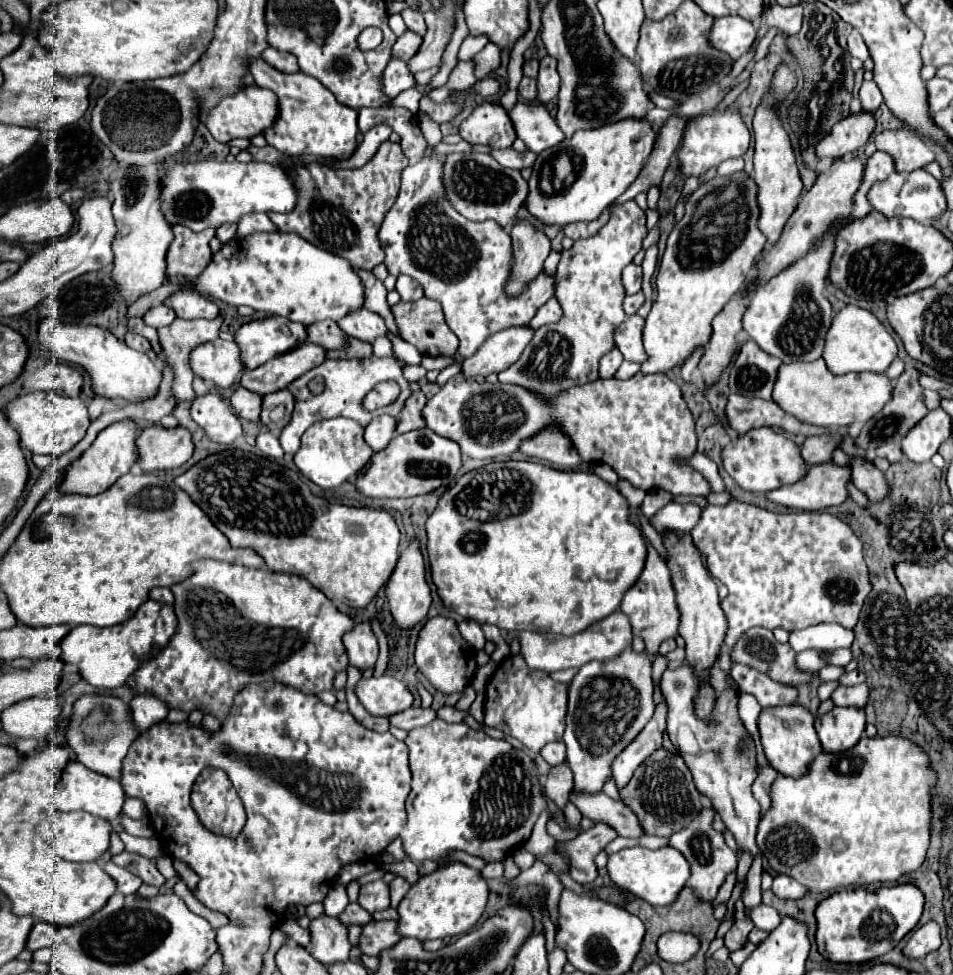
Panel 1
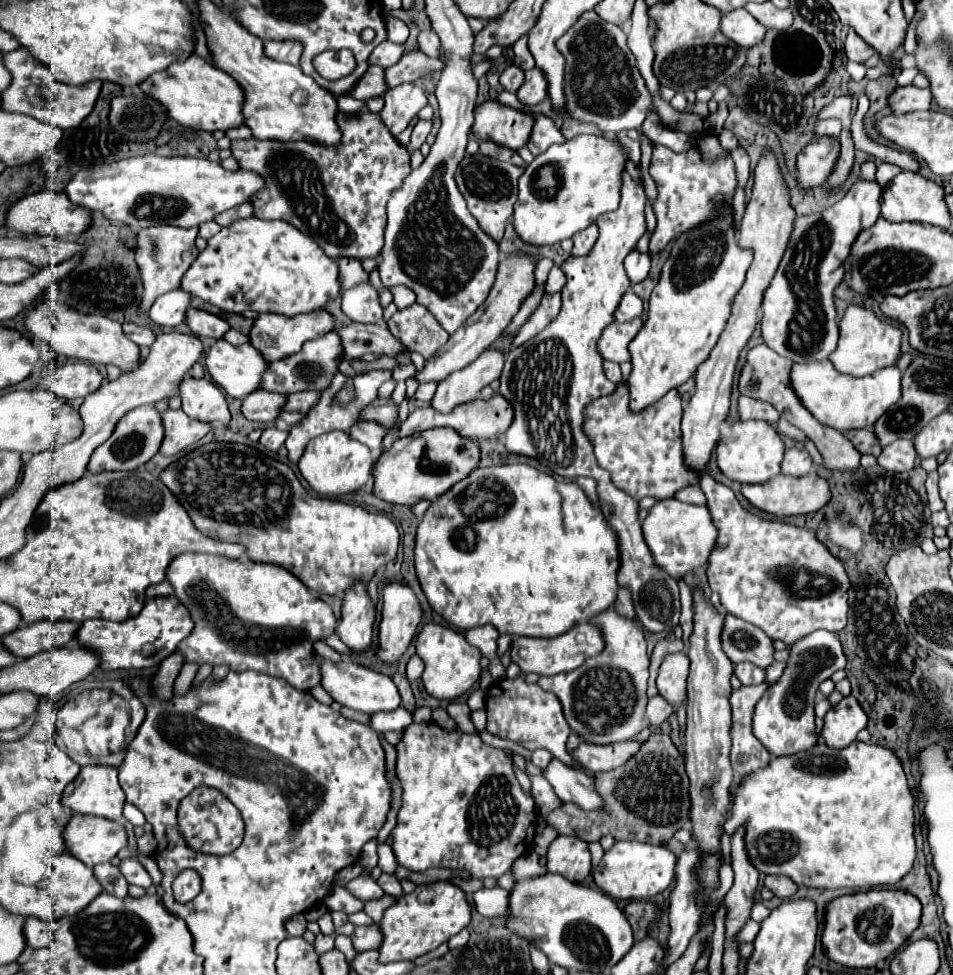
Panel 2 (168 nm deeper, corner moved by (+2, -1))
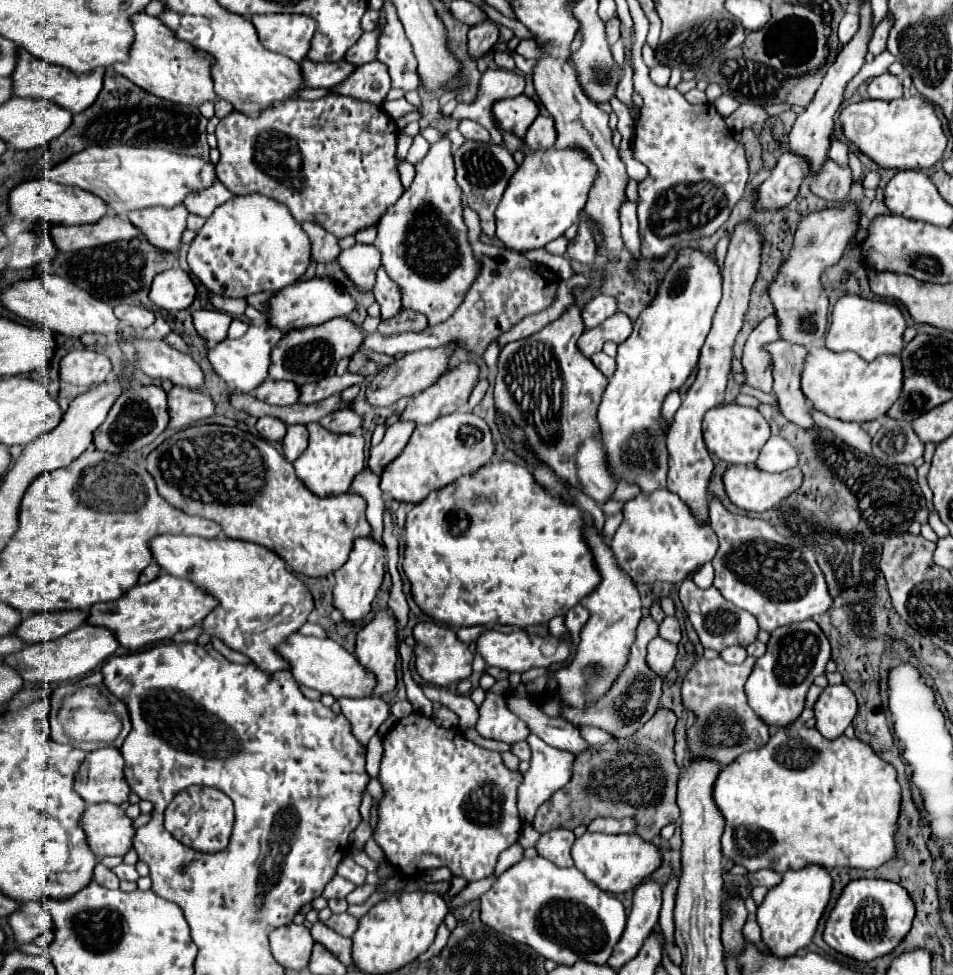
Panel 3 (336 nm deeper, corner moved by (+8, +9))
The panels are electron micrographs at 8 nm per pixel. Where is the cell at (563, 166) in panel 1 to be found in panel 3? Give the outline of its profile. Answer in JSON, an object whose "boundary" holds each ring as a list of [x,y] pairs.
{"boundary":[[[547,149],[533,151],[525,157],[513,173],[495,211],[497,237],[511,251],[525,253],[545,247],[549,241],[561,237],[585,207],[587,193],[595,181],[595,165],[581,149]]]}

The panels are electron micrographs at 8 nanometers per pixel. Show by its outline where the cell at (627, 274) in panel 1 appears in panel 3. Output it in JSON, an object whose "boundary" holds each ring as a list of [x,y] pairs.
{"boundary":[[[625,199],[623,205],[619,207],[619,221],[621,221],[621,237],[625,241],[625,249],[633,255],[639,257],[639,233],[637,233],[637,213],[635,213],[635,203]]]}

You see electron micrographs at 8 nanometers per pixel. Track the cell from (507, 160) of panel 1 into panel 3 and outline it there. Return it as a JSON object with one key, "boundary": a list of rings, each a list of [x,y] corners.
{"boundary":[[[461,119],[457,129],[459,129],[459,133],[465,139],[471,139],[471,141],[483,141],[483,143],[487,143],[491,139],[489,131],[485,127],[481,127],[477,121],[471,121],[471,119]]]}

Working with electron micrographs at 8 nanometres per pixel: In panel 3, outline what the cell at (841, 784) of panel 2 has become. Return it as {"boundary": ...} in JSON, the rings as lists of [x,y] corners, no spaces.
{"boundary":[[[789,725],[787,729],[777,729],[771,733],[771,739],[767,741],[767,745],[763,745],[763,749],[755,749],[749,753],[739,755],[735,761],[731,761],[731,765],[723,767],[715,779],[713,785],[713,801],[715,805],[721,809],[721,815],[725,817],[725,831],[721,835],[721,853],[725,859],[733,861],[735,865],[743,865],[749,871],[759,871],[759,869],[773,869],[777,873],[785,873],[787,869],[801,869],[807,863],[817,863],[823,865],[827,869],[833,867],[861,867],[861,869],[873,869],[883,865],[885,861],[895,857],[895,823],[899,817],[899,805],[901,805],[901,787],[897,783],[897,771],[881,761],[881,757],[877,757],[877,753],[865,745],[859,739],[847,739],[845,735],[837,737],[837,739],[825,739],[817,729],[809,729],[809,727],[793,727]]]}

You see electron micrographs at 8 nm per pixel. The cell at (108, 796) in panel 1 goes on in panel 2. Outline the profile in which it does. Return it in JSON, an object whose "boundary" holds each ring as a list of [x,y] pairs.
{"boundary":[[[87,765],[65,787],[61,803],[75,813],[97,815],[105,819],[121,819],[125,793],[117,781],[115,767]]]}

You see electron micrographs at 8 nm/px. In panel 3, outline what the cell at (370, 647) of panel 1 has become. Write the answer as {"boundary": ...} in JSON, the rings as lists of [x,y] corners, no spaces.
{"boundary":[[[359,537],[353,541],[353,551],[349,555],[349,561],[337,569],[335,575],[335,609],[339,609],[343,613],[343,617],[347,621],[359,621],[363,619],[369,611],[371,611],[371,601],[375,599],[377,589],[381,587],[383,575],[385,575],[385,565],[387,565],[387,557],[385,557],[385,547],[375,541],[375,537]]]}

